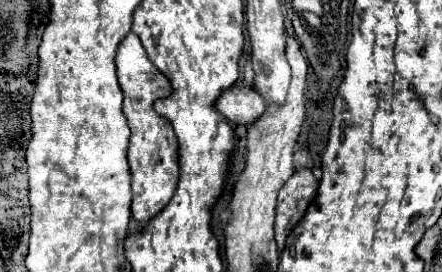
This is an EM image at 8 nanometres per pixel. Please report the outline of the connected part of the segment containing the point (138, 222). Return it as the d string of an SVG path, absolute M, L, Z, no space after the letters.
M133 32L119 44L117 50L117 78L123 90L123 114L131 128L129 138L129 168L131 168L131 192L133 192L133 218L135 226L143 230L147 222L163 210L175 194L179 182L179 142L171 128L171 122L153 110L155 100L167 98L173 88L169 80L149 60L139 36Z

